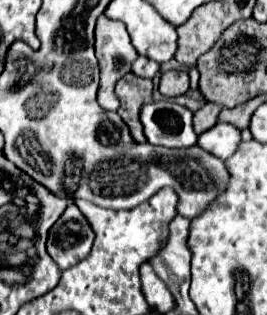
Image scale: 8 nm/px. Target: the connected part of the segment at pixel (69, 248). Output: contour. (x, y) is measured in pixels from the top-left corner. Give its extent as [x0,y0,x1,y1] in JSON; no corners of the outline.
[47,202,93,270]

